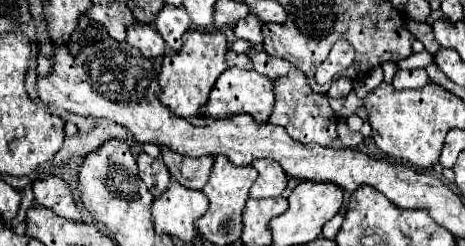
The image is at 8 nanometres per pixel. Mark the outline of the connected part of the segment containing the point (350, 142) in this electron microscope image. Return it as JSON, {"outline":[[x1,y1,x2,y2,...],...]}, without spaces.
{"outline":[[342,118,338,121,337,132,338,138,342,141,342,145,344,145,344,147,358,147,358,145,360,145,360,143,358,143,358,141,360,141,360,137,358,137,358,139,354,137,354,135,358,135,358,133,352,133,352,131,349,130,346,125,346,119]]}

